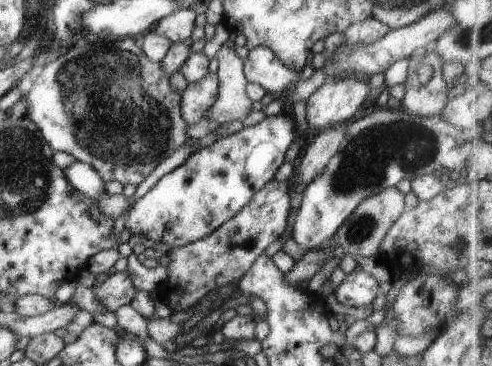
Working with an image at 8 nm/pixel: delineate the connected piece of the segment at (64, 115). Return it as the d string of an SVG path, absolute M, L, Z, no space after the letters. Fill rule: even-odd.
M85 36L83 40L79 40L73 48L69 48L63 56L59 56L57 60L51 60L47 64L40 64L38 66L33 66L27 76L29 76L29 90L27 92L21 92L21 97L19 100L23 100L25 104L25 114L27 114L27 120L33 122L34 126L37 126L38 132L41 132L45 143L54 152L66 152L73 156L75 161L80 161L89 164L92 168L97 170L97 174L101 176L103 181L107 180L117 180L121 185L125 186L127 184L140 184L149 175L149 172L163 160L167 158L177 146L181 146L188 136L185 135L186 123L181 114L179 114L179 106L182 94L179 92L171 92L169 88L169 80L165 74L163 74L163 68L159 62L151 62L143 56L139 45L137 44L138 39L133 37L122 37L114 38L111 36Z

